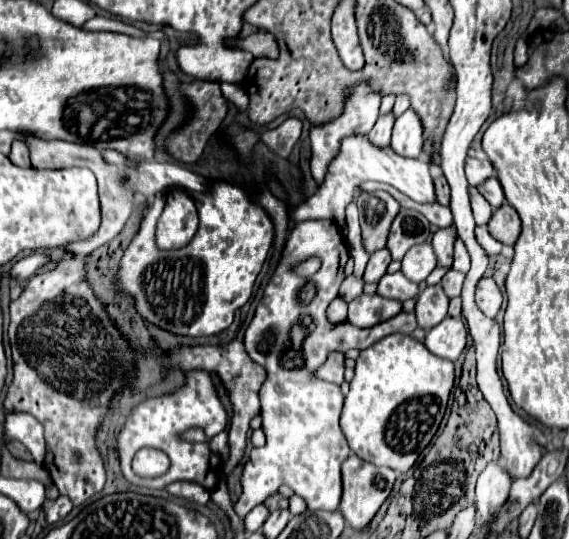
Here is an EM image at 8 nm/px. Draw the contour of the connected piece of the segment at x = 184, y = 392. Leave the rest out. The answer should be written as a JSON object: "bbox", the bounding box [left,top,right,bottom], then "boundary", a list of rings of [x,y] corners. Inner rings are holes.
{"bbox":[117,371,227,489],"boundary":[[[191,371],[187,375],[187,385],[175,393],[171,393],[169,397],[161,397],[161,399],[147,399],[139,405],[133,407],[127,425],[123,427],[123,431],[117,437],[119,443],[119,457],[121,457],[121,471],[123,475],[141,487],[151,487],[151,489],[163,489],[169,483],[187,479],[199,485],[209,485],[209,489],[215,487],[217,479],[219,479],[219,467],[211,465],[211,459],[219,459],[217,455],[211,453],[207,443],[189,443],[181,439],[181,433],[187,429],[203,429],[207,437],[217,435],[219,431],[223,431],[227,427],[227,413],[215,393],[215,387],[211,383],[211,377],[207,371]],[[141,447],[155,447],[161,449],[169,455],[171,459],[171,469],[155,479],[143,479],[137,477],[131,471],[131,459],[133,455],[141,449]]]}

